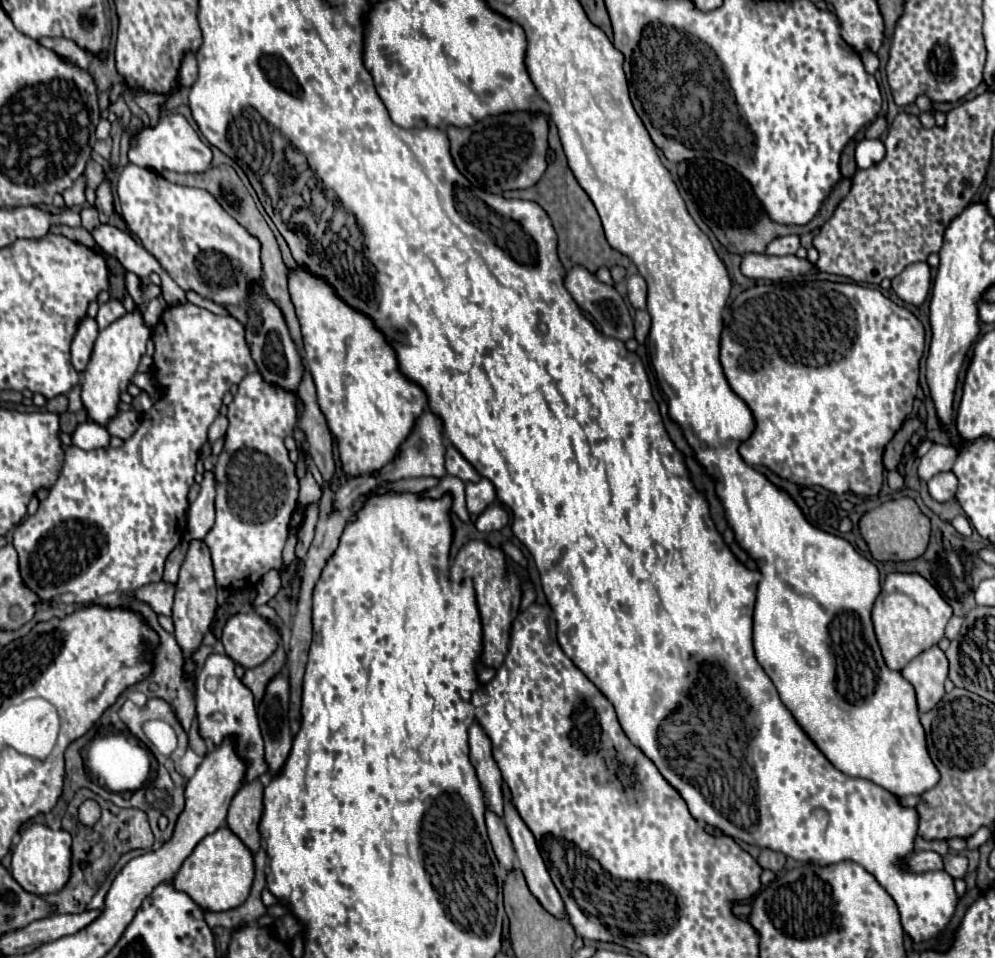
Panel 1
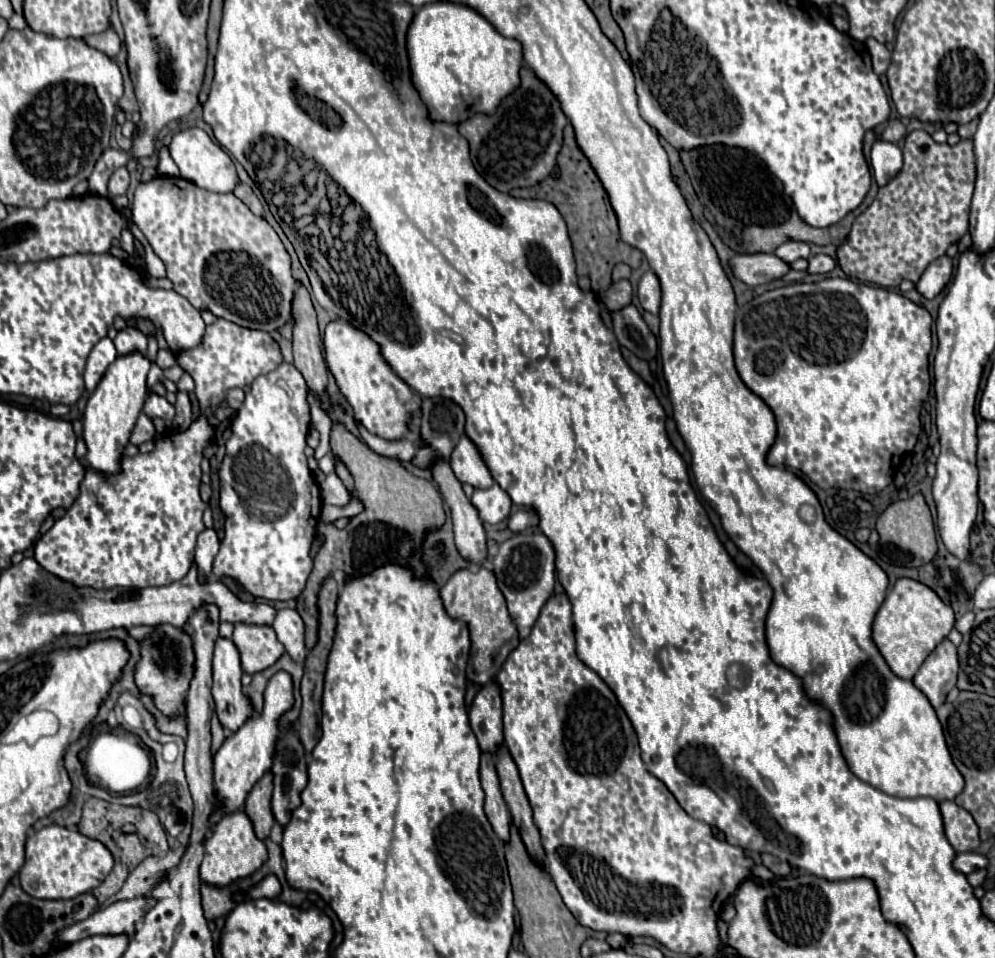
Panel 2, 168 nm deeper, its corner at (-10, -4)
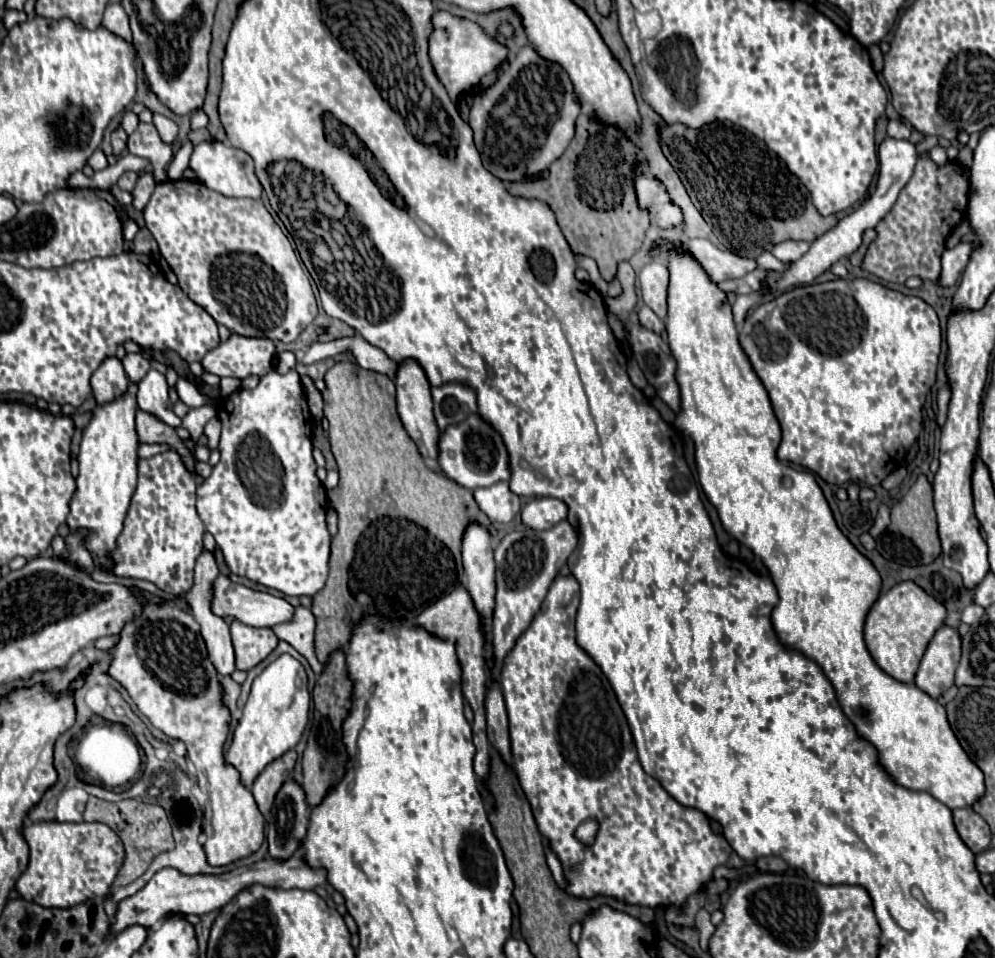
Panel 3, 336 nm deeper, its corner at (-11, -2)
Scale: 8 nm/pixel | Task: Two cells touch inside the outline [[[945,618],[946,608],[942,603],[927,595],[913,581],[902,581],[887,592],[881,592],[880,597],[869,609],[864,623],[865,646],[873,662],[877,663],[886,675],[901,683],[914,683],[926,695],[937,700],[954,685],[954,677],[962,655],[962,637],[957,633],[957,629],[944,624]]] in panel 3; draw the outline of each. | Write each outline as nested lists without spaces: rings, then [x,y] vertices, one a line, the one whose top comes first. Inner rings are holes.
[[[902,581],[887,592],[881,592],[867,613],[864,623],[865,646],[886,675],[901,683],[914,683],[921,658],[931,638],[946,618],[946,608],[927,595],[913,581]]]
[[[944,624],[935,632],[921,658],[914,684],[926,695],[938,699],[954,685],[962,655],[962,637]]]

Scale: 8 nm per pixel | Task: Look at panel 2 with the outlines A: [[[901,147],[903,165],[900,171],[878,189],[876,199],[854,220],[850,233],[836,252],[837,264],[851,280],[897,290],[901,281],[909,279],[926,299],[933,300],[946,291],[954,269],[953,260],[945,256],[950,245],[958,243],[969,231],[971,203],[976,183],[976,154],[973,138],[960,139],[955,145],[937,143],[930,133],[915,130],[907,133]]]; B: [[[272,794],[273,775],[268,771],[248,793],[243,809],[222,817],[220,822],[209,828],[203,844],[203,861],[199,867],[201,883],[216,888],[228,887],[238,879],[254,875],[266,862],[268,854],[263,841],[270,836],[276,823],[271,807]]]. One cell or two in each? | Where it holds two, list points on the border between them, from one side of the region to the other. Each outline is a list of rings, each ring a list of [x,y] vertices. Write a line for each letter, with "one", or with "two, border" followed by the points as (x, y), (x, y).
A: two, border (944, 256), (938, 256), (932, 260), (925, 267), (915, 284)
B: two, border (243, 809), (251, 822), (253, 832), (263, 840)

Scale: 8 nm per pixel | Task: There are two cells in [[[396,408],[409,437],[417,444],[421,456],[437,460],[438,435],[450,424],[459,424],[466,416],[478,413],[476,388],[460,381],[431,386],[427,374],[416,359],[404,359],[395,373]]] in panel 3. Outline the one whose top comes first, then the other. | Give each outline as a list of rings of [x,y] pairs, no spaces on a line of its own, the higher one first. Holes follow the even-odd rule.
[[[404,359],[399,363],[395,373],[396,388],[396,408],[399,418],[407,431],[409,437],[417,444],[421,456],[426,456],[437,460],[438,455],[438,435],[440,429],[437,427],[433,412],[432,386],[427,380],[427,374],[416,359]]]
[[[460,381],[432,386],[433,412],[440,432],[450,424],[459,424],[466,416],[478,413],[476,388]]]

